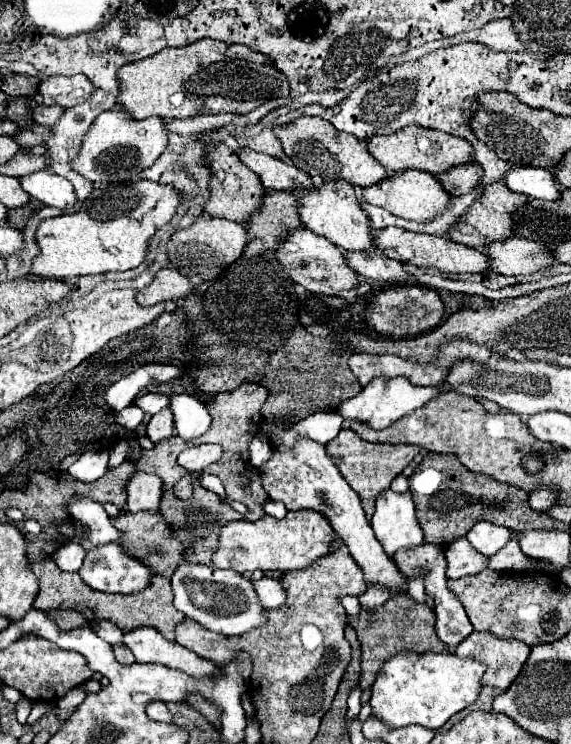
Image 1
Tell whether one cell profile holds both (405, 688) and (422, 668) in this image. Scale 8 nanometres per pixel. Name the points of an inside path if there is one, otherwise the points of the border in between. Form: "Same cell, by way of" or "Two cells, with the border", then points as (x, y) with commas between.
Same cell, by way of (419, 683)

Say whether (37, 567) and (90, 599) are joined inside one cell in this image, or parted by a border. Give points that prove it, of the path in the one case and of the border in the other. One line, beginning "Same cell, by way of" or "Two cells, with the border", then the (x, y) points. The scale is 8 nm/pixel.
Same cell, by way of (67, 584)

